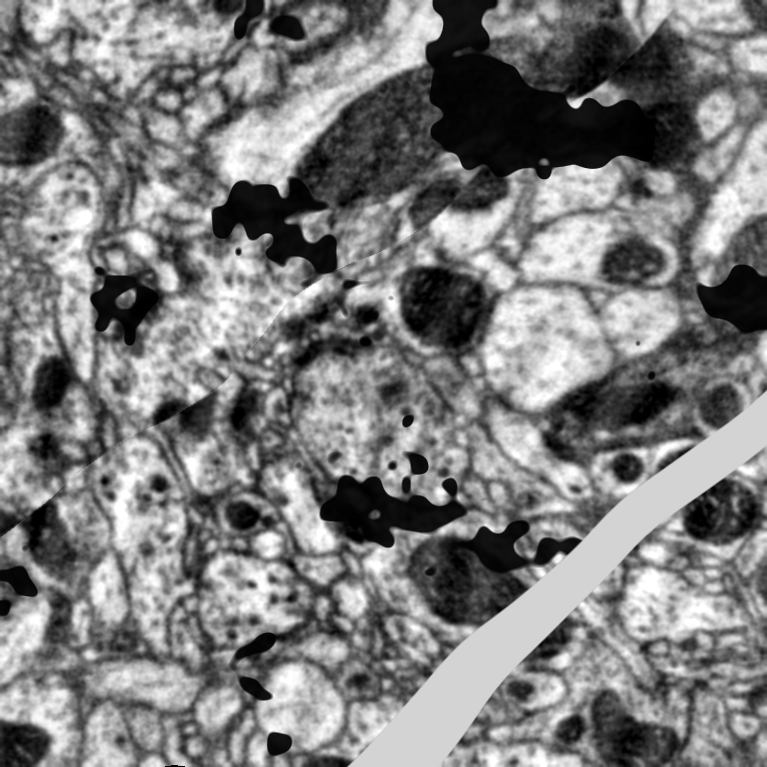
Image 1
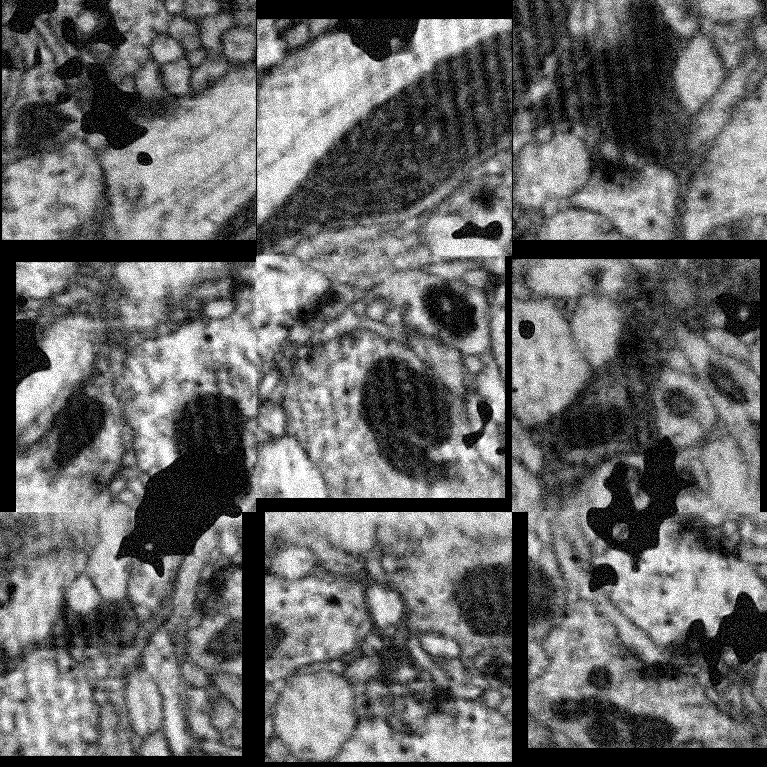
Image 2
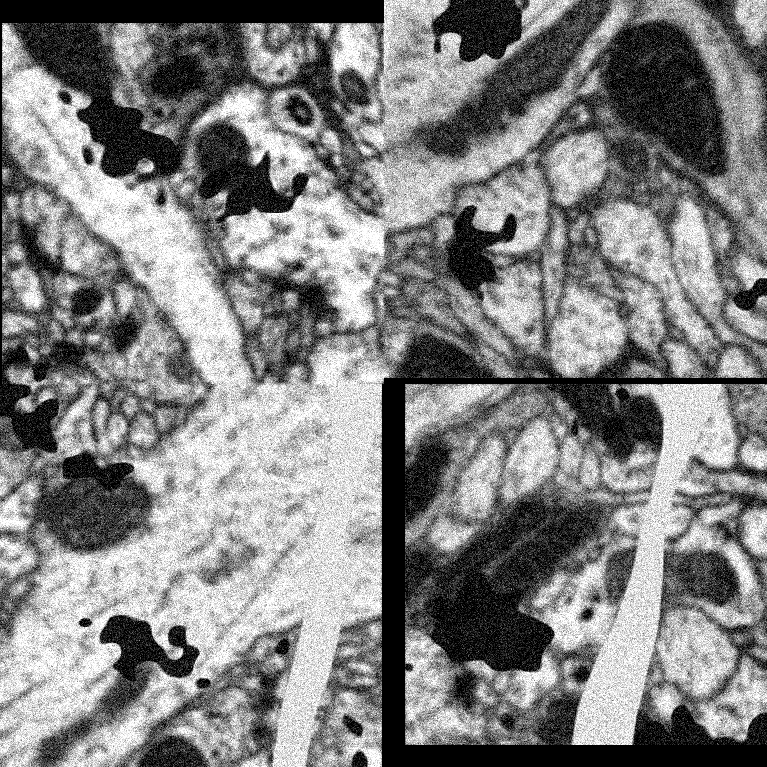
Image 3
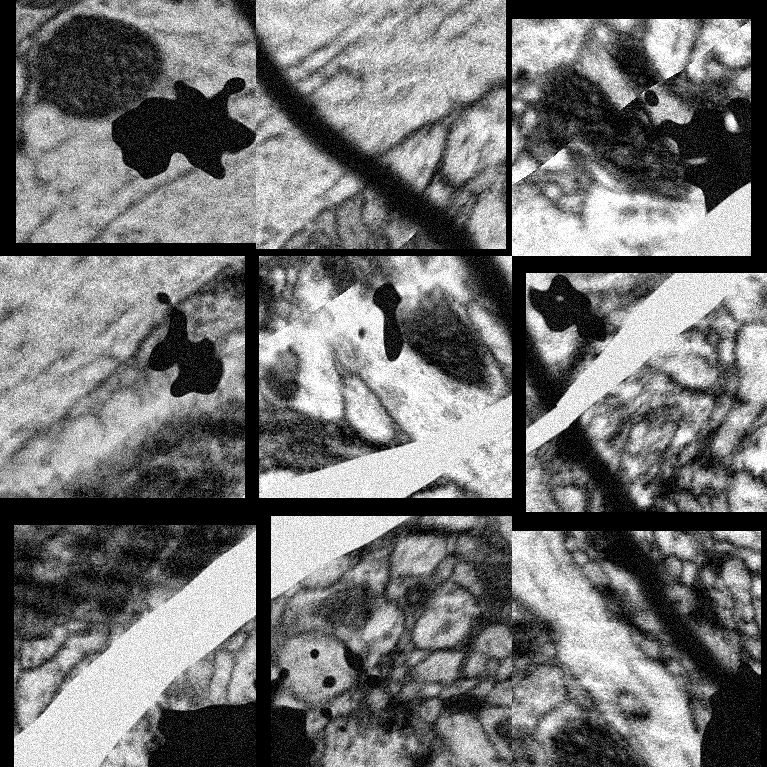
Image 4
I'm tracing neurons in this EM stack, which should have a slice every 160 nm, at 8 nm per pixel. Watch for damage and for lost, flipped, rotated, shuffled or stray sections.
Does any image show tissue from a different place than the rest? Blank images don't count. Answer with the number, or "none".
none

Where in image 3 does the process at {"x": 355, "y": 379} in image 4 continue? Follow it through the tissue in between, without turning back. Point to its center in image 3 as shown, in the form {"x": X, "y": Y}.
{"x": 756, "y": 455}

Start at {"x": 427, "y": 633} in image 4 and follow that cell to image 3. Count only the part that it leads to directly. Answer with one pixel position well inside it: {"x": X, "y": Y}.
{"x": 27, "y": 285}

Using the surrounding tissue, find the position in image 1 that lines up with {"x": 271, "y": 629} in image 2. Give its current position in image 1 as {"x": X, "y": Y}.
{"x": 242, "y": 606}

